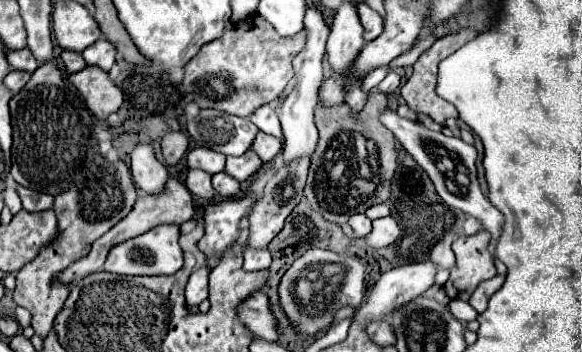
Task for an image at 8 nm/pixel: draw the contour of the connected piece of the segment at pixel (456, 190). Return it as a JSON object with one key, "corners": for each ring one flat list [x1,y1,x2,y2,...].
{"corners":[[389,106,381,112,379,120,385,128,389,128,395,134,395,138,405,148,405,152,411,158,415,158,415,162,429,174,431,182,435,184,437,194,445,200,445,204,449,204,451,208,459,208,483,222,483,228,491,234,489,250,495,250,495,242,497,242,497,238,501,234,501,226,503,226,503,214,499,214,499,210,495,210,495,206,491,206,491,202,485,200,485,196,479,188,477,168,475,168,477,150,471,144,465,144,461,138,447,138,441,132,433,132,433,130,421,126,419,122,401,118,397,114,397,110,393,110]]}

